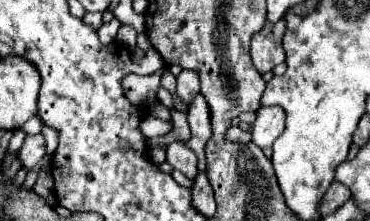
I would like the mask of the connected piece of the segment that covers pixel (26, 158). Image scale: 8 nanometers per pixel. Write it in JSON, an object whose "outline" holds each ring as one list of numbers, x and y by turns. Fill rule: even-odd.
{"outline":[[41,134,27,136,17,156,19,156,19,160,21,160,21,164,23,164,23,168,27,172,33,170,41,162,41,158,45,156,45,140,43,140,43,136]]}

